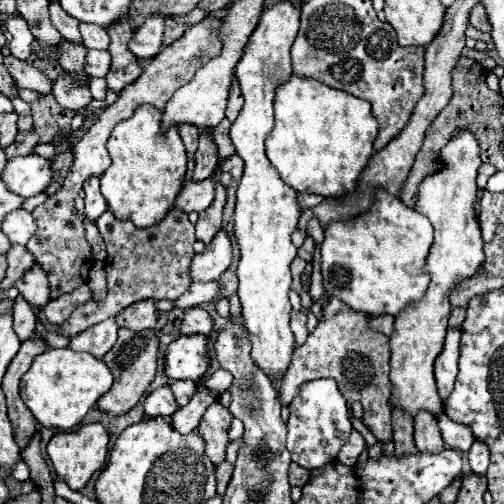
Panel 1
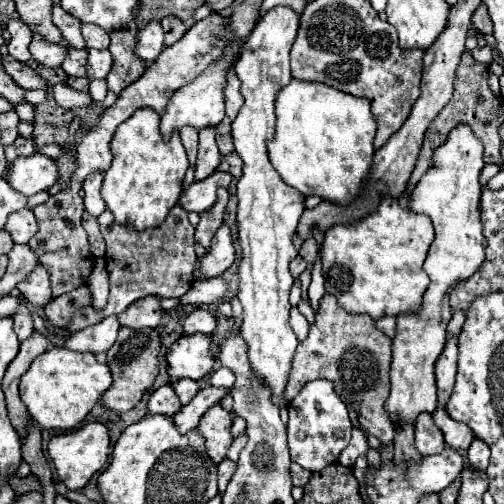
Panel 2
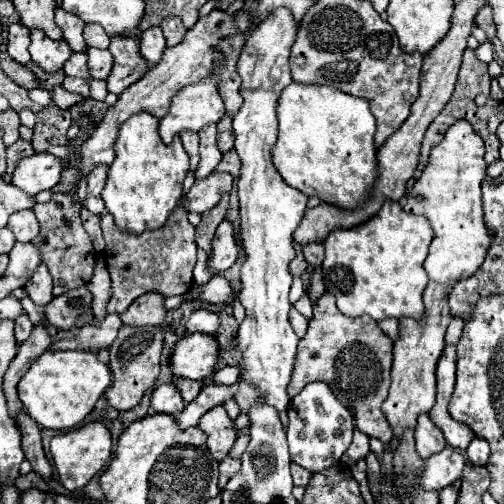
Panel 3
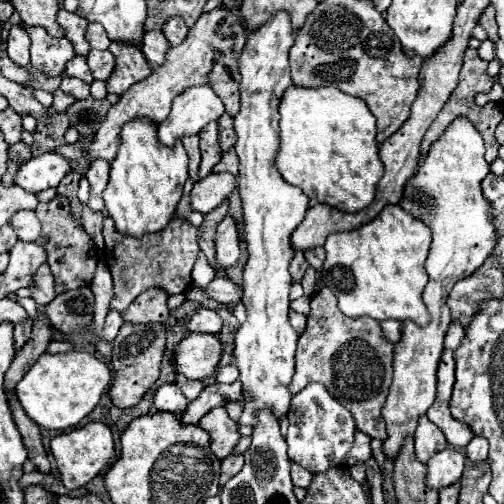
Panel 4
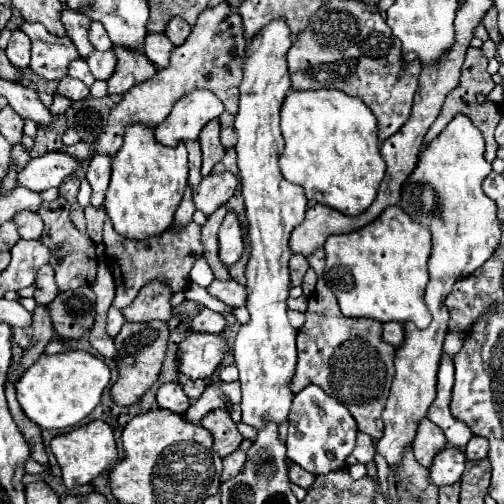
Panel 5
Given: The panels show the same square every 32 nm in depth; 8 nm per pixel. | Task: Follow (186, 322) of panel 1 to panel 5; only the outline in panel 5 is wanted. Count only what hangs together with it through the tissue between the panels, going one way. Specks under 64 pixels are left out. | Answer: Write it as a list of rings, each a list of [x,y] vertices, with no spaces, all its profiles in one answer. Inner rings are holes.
[[[200,310],[200,314],[192,320],[194,332],[208,332],[208,334],[222,334],[226,328],[226,318],[214,310]]]

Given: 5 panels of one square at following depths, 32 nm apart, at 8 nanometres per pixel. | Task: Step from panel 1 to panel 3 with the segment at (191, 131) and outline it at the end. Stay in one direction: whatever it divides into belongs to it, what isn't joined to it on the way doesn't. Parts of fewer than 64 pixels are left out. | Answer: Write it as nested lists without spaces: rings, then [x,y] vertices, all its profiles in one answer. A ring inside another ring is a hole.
[[[186,132],[186,134],[182,136],[182,144],[184,144],[184,150],[186,150],[188,156],[190,156],[190,172],[194,174],[196,168],[198,168],[198,160],[200,160],[200,156],[198,156],[198,134]]]

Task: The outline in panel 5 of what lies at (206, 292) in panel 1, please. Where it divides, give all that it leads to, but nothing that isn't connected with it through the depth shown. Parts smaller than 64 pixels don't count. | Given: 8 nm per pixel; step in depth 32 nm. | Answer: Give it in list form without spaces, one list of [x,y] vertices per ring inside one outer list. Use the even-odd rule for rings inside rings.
[[[214,280],[208,288],[208,292],[216,298],[220,298],[222,302],[226,302],[230,308],[240,308],[240,306],[246,306],[246,286],[238,284],[236,280],[228,280],[228,282],[220,282],[220,280]]]

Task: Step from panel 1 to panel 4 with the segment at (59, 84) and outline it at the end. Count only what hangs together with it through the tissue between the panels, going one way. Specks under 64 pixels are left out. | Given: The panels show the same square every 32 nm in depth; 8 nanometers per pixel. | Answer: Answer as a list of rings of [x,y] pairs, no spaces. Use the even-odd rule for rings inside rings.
[[[56,90],[56,92],[54,92],[54,104],[52,104],[52,108],[54,108],[56,112],[64,112],[72,102],[74,102],[72,96],[64,96],[64,92]]]

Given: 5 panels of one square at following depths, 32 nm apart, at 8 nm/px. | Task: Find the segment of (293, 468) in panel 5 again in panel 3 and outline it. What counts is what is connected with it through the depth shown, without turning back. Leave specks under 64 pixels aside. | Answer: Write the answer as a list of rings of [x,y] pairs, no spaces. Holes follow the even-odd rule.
[[[292,462],[292,480],[294,480],[294,486],[308,486],[312,474],[306,470],[306,468],[300,468],[298,464]]]

